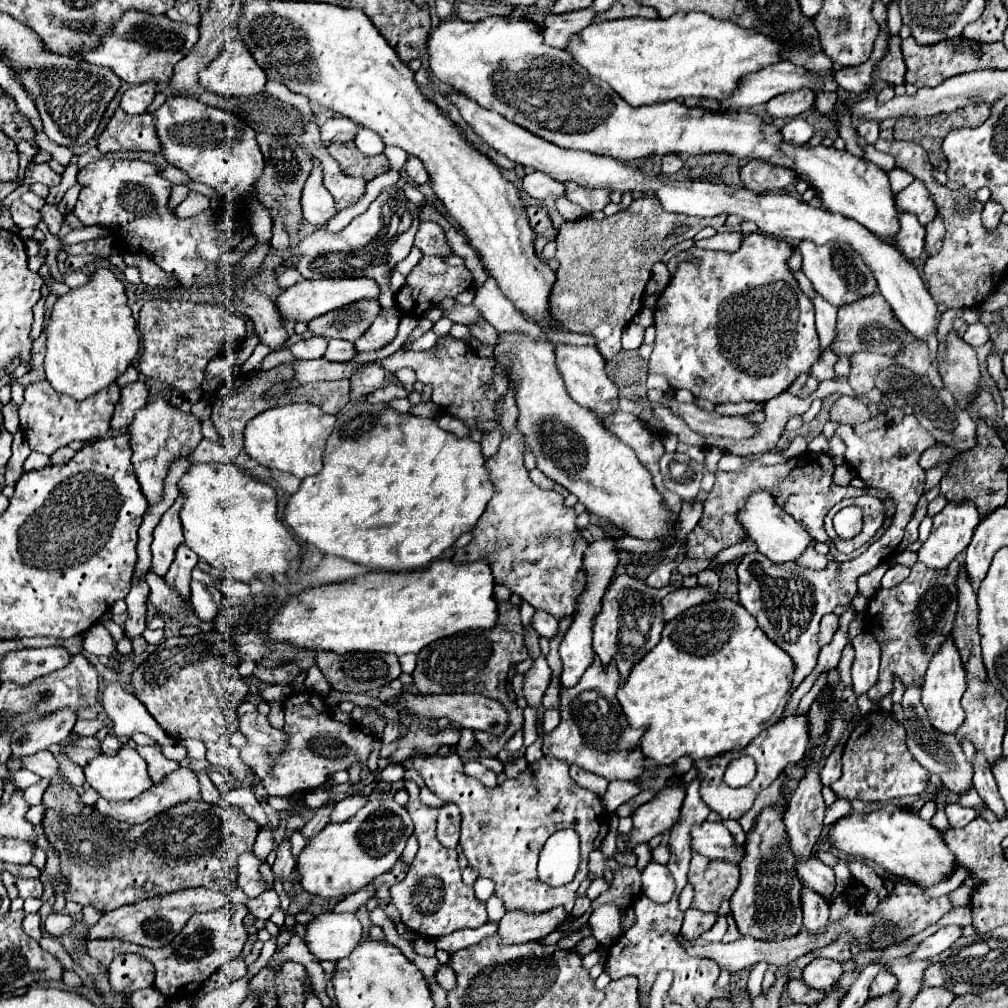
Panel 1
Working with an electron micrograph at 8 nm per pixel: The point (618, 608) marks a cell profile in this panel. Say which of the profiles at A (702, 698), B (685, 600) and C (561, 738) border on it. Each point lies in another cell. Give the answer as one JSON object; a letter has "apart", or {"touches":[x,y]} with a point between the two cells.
{"A":{"touches":[645,654]},"B":{"touches":[662,609]},"C":{"touches":[608,664]}}

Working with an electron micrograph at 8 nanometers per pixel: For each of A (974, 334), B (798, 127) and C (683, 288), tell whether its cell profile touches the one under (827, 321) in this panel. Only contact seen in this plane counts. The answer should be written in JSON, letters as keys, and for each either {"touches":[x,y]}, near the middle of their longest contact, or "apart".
{"A":"apart","B":"apart","C":{"touches":[815,325]}}

